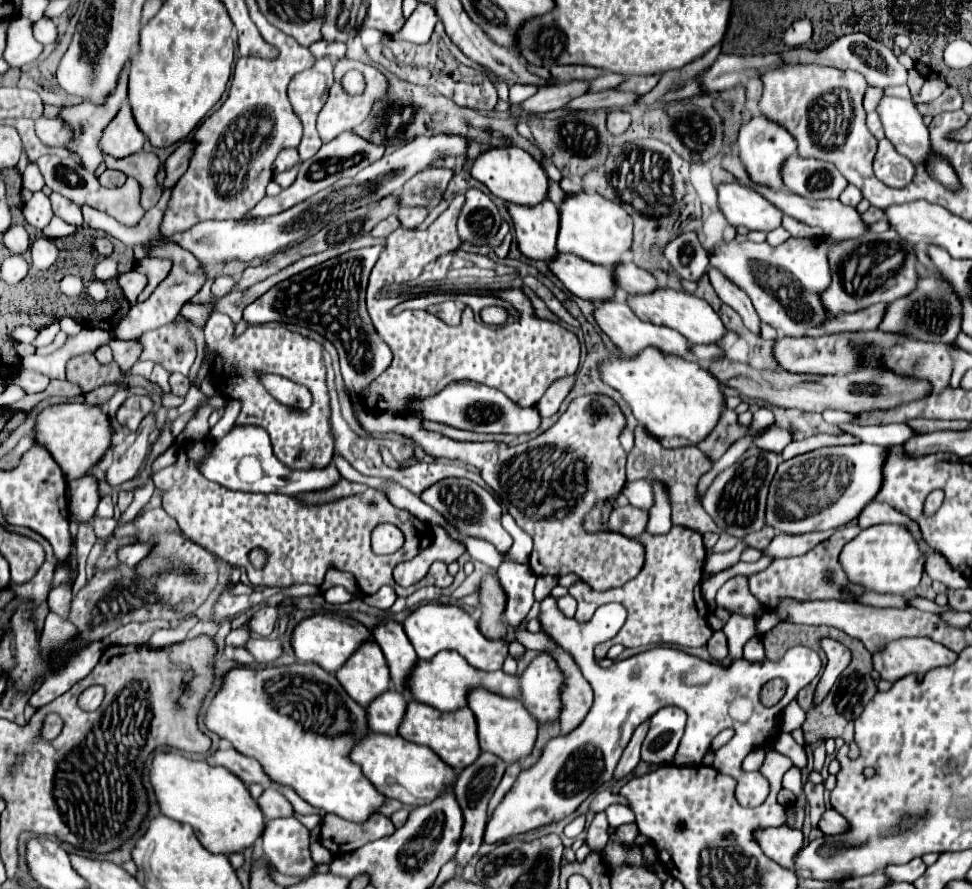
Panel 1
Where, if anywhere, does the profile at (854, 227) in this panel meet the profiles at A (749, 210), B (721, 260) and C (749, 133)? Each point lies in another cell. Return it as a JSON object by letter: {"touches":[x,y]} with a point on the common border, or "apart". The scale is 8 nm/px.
{"A":{"touches":[768,199]},"B":{"touches":[830,238]},"C":{"touches":[768,187]}}

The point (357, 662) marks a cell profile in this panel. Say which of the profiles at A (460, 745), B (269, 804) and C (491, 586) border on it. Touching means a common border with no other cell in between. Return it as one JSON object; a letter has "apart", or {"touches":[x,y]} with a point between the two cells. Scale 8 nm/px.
{"A":"apart","B":"apart","C":"apart"}

